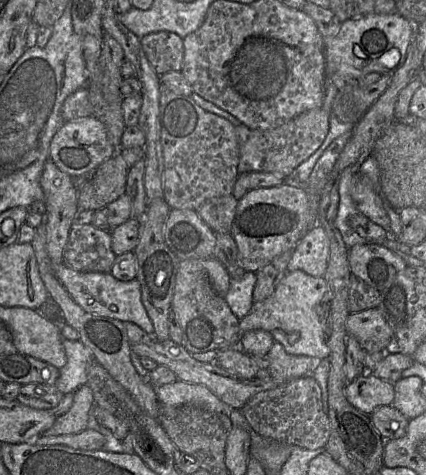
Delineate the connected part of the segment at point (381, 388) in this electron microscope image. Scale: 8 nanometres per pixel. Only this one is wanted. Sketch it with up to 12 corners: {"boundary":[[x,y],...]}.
{"boundary":[[366,371],[347,384],[352,406],[370,416],[393,405],[395,383]]}

